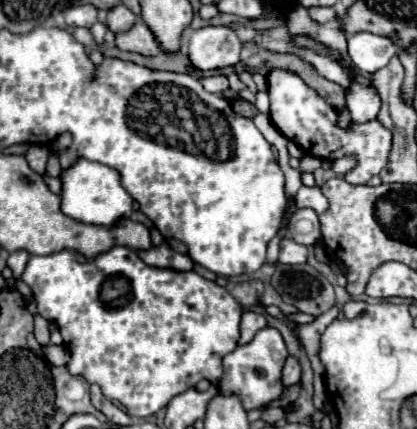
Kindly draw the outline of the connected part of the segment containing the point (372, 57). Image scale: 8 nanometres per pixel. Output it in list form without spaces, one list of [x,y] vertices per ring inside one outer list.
[[[356,32],[354,36],[348,38],[348,54],[358,70],[372,74],[384,68],[388,60],[398,54],[398,46],[390,36]]]

